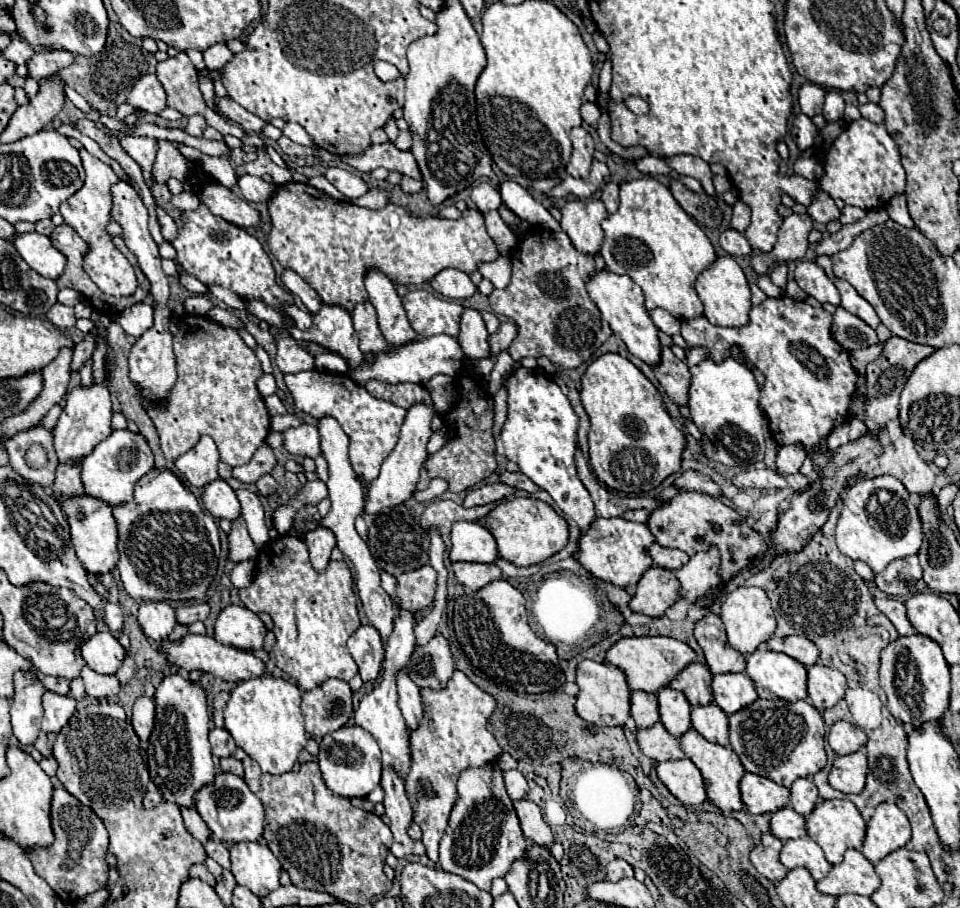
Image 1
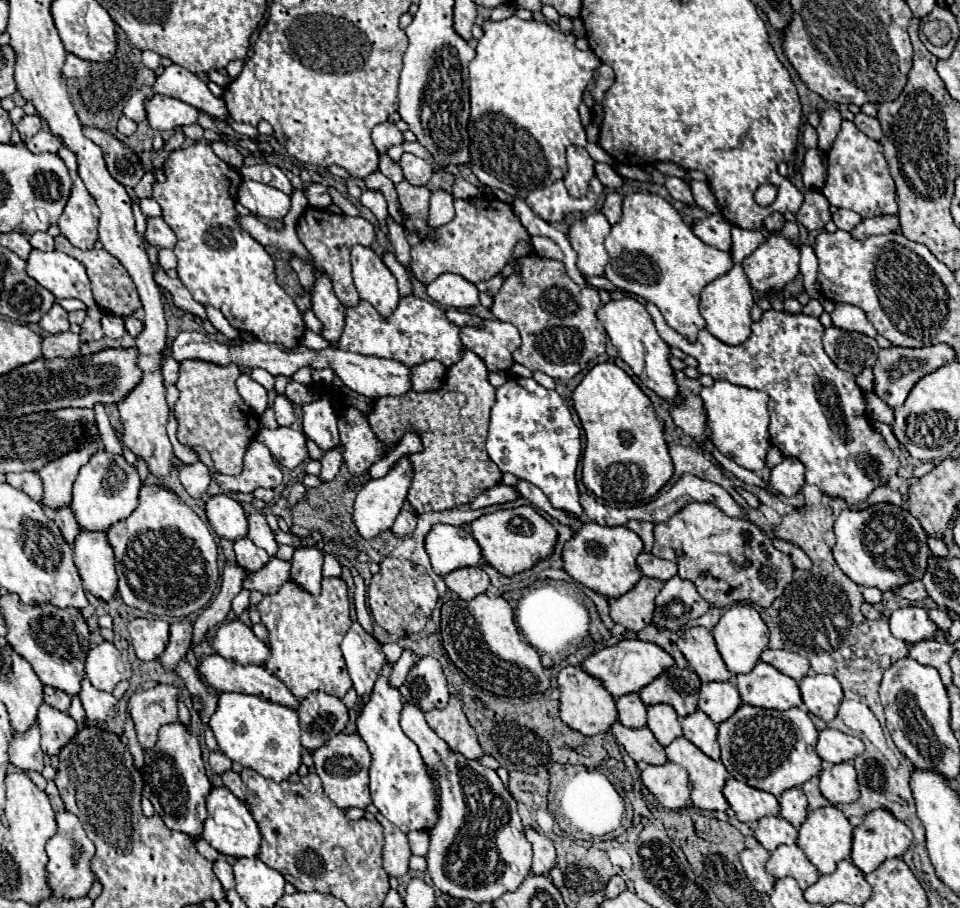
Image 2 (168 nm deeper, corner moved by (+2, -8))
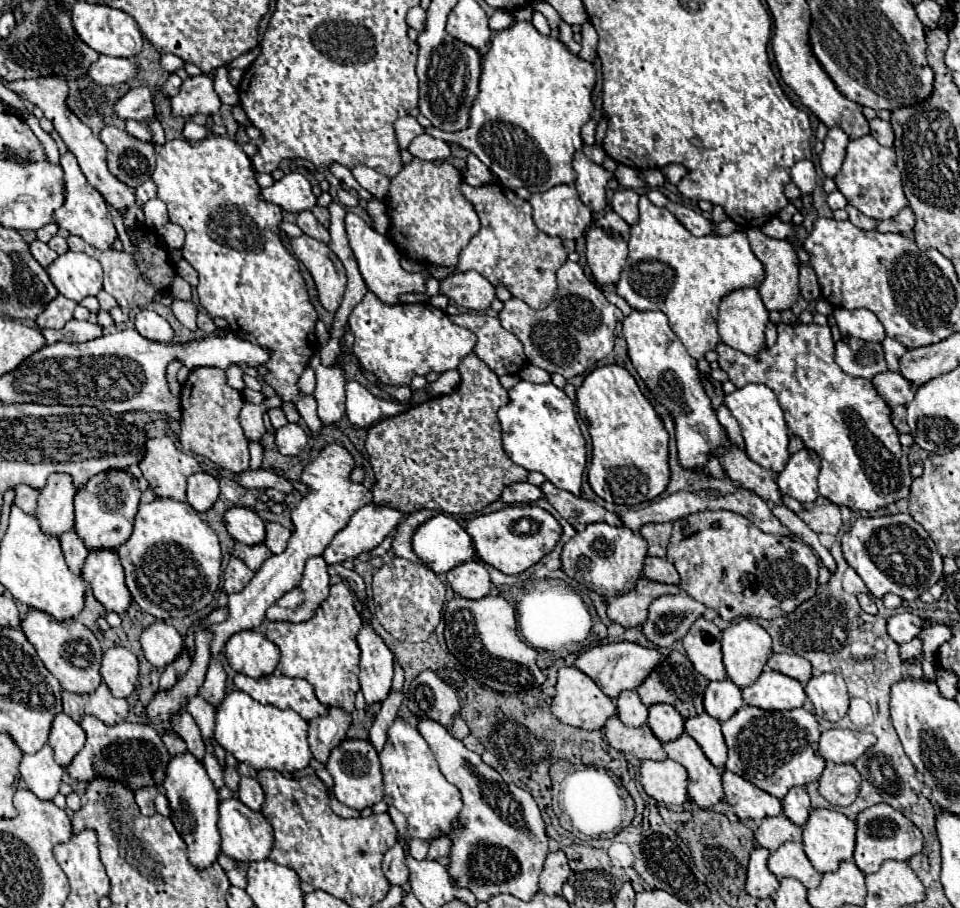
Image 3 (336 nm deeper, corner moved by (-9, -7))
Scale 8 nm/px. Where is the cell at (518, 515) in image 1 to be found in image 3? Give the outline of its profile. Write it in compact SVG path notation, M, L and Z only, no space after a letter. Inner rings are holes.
M509 505L495 513L477 515L467 521L465 531L473 539L475 555L505 575L517 575L535 565L561 537L561 525L557 519L537 505Z

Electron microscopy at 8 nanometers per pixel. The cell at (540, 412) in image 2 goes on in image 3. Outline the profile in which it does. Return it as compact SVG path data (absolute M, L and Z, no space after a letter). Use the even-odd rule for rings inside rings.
M519 381L509 389L509 403L499 409L503 427L503 447L513 463L527 471L539 471L555 487L581 495L581 475L585 471L585 439L577 425L575 405L553 383L535 385Z

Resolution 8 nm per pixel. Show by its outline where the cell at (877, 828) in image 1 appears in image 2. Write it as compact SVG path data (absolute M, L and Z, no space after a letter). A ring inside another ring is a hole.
M872 810L866 820L854 828L854 842L852 842L852 862L864 872L872 872L876 870L886 858L894 858L894 856L902 856L912 844L912 830L896 820L888 810Z

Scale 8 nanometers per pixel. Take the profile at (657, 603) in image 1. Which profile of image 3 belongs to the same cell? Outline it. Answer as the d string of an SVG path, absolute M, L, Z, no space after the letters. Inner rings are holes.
M641 577L635 589L619 597L611 597L607 601L607 617L625 629L637 627L647 619L647 607L651 605L653 599L663 597L663 595L675 595L675 593L681 593L677 585L655 583Z

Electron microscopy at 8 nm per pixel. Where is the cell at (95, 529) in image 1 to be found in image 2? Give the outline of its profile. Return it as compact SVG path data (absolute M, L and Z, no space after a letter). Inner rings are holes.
M82 530L76 536L74 548L74 564L82 578L84 590L102 598L110 600L116 592L116 568L114 568L114 550L108 542L106 532L90 532Z

